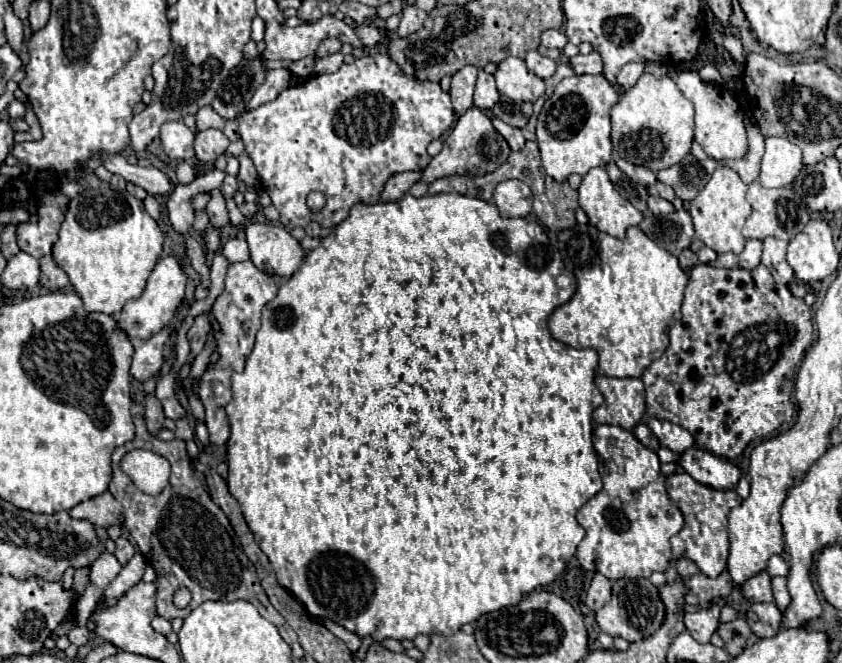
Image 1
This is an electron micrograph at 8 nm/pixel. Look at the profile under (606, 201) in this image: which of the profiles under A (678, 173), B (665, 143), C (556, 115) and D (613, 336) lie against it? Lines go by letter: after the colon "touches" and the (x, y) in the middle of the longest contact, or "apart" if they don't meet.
A: apart
B: apart
C: touches (592, 168)
D: touches (609, 233)

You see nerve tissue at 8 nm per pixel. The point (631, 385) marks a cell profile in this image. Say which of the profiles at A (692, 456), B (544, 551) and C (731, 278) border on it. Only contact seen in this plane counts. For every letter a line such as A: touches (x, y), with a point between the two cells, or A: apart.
A: apart
B: touches (600, 392)
C: touches (644, 396)

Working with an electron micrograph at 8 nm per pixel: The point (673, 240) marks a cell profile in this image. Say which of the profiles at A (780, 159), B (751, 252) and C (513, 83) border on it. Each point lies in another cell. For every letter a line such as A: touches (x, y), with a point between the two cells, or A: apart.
A: apart
B: apart
C: apart

